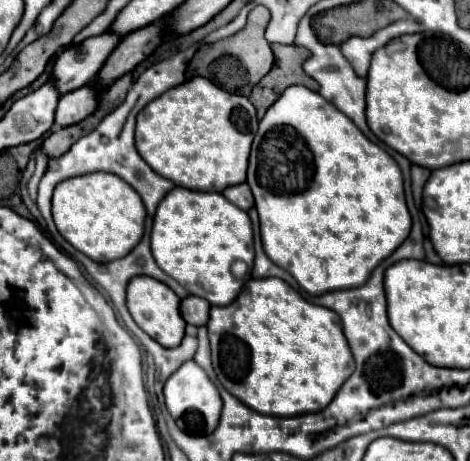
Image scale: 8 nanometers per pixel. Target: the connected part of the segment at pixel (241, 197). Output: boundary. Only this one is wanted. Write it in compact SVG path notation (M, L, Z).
M239 183L239 185L227 187L223 191L223 197L227 197L233 205L237 205L243 211L249 211L253 207L253 195L251 195L247 183Z

